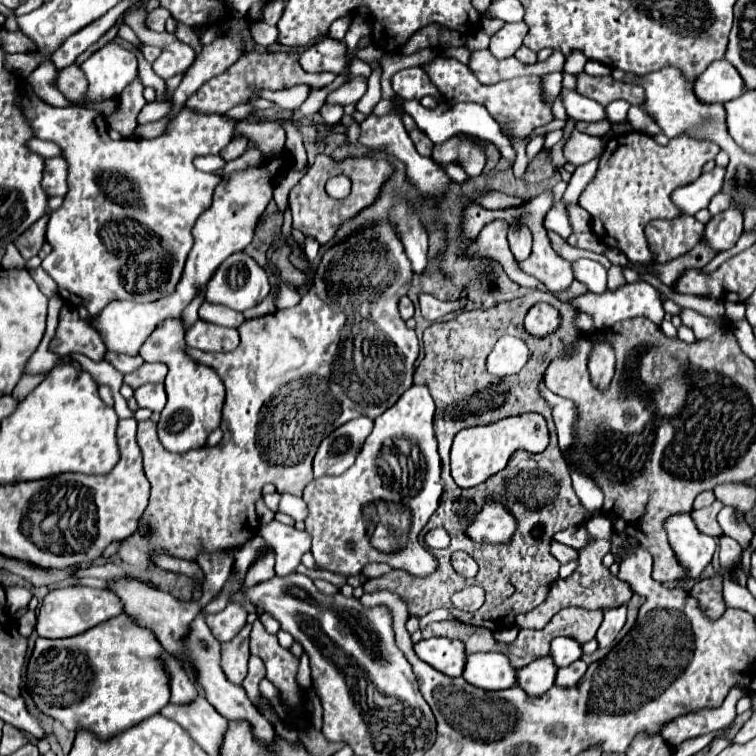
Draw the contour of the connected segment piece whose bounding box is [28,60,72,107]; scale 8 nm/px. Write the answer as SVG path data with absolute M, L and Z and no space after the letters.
M46 60L40 68L36 68L30 76L28 76L28 82L32 86L32 92L42 100L46 102L48 106L64 107L72 104L62 94L60 90L54 86L56 82L56 68Z

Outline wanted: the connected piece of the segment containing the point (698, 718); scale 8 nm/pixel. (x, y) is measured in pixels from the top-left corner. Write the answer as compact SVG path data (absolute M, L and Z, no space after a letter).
M735 686L730 690L724 704L718 708L702 708L698 712L688 712L684 716L678 716L664 724L660 728L660 736L672 744L678 746L680 742L688 738L696 738L702 734L710 734L716 730L722 730L730 726L736 718L736 702L746 694L746 689Z

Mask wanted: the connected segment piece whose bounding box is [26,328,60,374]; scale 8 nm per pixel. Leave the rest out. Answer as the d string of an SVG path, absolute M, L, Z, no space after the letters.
M48 328L46 334L44 334L44 340L40 342L40 348L32 354L32 358L28 360L28 368L26 368L26 374L42 374L42 372L48 372L54 368L54 364L58 362L60 356L48 352L48 338L52 338L52 332L54 328Z

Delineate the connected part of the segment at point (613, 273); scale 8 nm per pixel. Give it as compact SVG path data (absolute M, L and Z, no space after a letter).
M614 265L611 266L611 268L607 271L607 288L614 291L625 283L626 280L623 276L621 267Z

